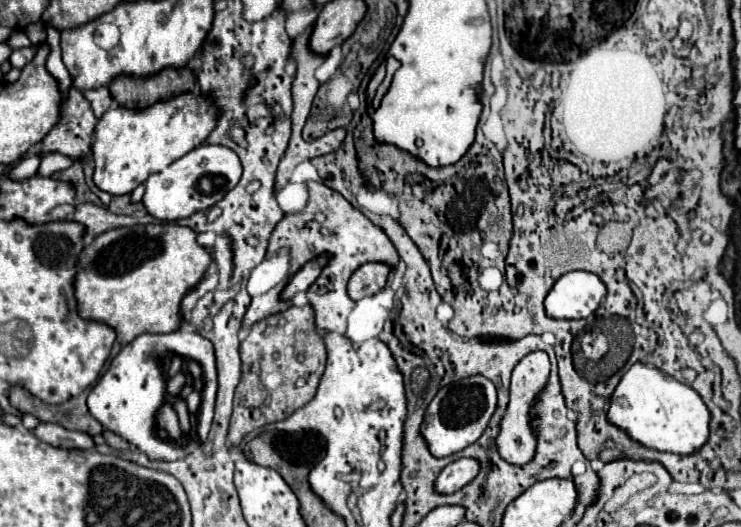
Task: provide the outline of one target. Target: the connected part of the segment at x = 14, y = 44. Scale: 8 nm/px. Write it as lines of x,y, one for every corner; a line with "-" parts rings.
12,31
10,37
4,43
10,45
12,49
20,49
20,47
28,47
30,45
30,41
28,41
28,37
26,37
24,31

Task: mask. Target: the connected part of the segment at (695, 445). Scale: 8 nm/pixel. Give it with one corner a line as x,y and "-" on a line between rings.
636,363
628,369
612,393
608,419
622,427
634,441
650,449
676,455
692,455
698,453
710,439
712,413
690,385
666,377
654,367

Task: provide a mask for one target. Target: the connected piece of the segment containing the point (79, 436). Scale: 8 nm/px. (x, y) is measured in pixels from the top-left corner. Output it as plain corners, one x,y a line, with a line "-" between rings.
40,423
34,429
34,435
42,439
44,443
50,443
54,447
62,449
94,449
94,439
88,433
82,431
70,431
54,423

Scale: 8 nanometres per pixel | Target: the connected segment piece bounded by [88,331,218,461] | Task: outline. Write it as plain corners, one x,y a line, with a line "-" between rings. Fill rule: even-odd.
174,331
174,333
144,333
136,337
132,343
120,349
120,353
112,359
108,371
100,377
100,381
92,387
88,395
88,409
94,419
98,419
106,429
120,435
122,439
130,441
132,445
140,447
150,459
160,461
176,461
190,455
204,439
208,437
212,417
214,417
214,401
218,391
218,373
216,373
216,355
214,347
208,339
198,333
-
168,355
180,355
188,361
194,361
200,367
200,411
198,411
198,425
196,431
190,433
190,441
184,445
174,443
172,439
162,439
156,433
156,413
166,401
166,383
168,377
164,373
164,359

